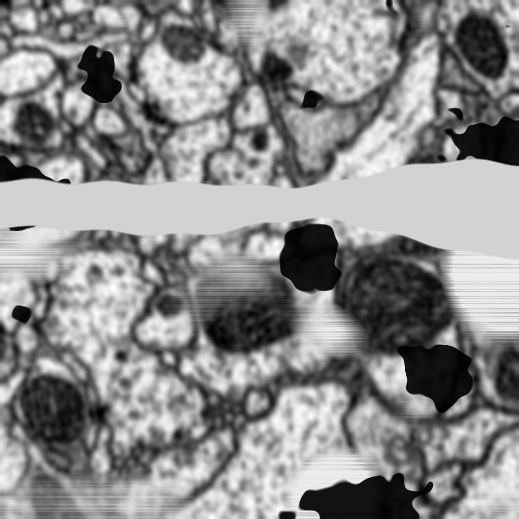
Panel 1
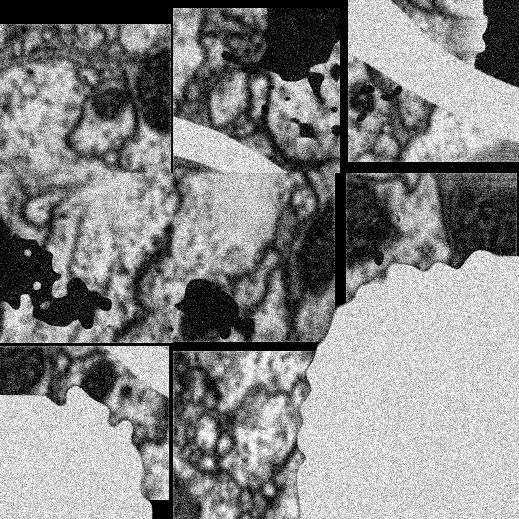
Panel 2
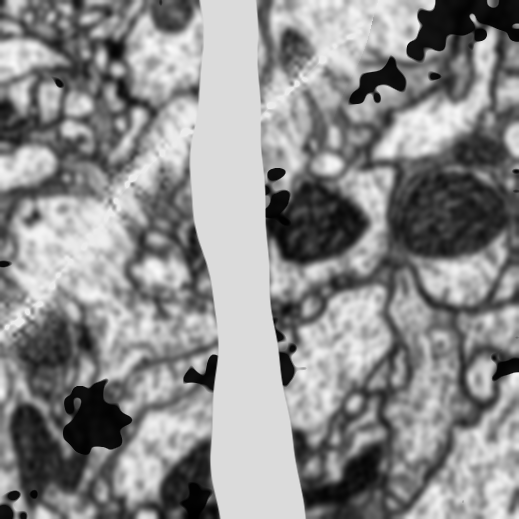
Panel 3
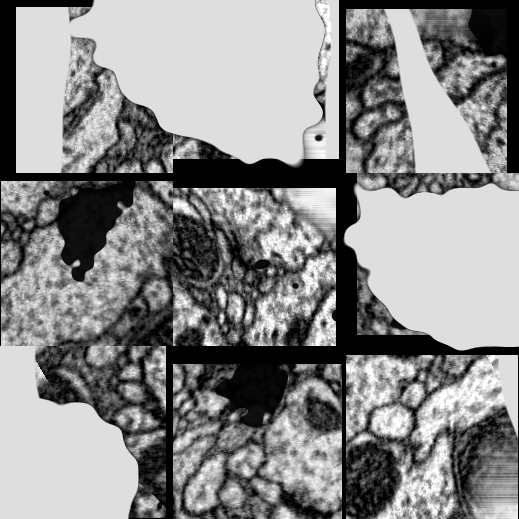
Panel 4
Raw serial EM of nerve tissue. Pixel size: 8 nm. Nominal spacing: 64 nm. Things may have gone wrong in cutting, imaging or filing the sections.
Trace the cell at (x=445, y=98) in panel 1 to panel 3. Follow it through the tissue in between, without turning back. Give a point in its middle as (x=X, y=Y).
(x=510, y=91)

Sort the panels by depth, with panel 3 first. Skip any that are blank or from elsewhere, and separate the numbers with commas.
3, 1, 2, 4

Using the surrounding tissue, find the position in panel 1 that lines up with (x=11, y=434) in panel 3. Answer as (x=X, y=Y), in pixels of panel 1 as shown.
(x=35, y=502)

